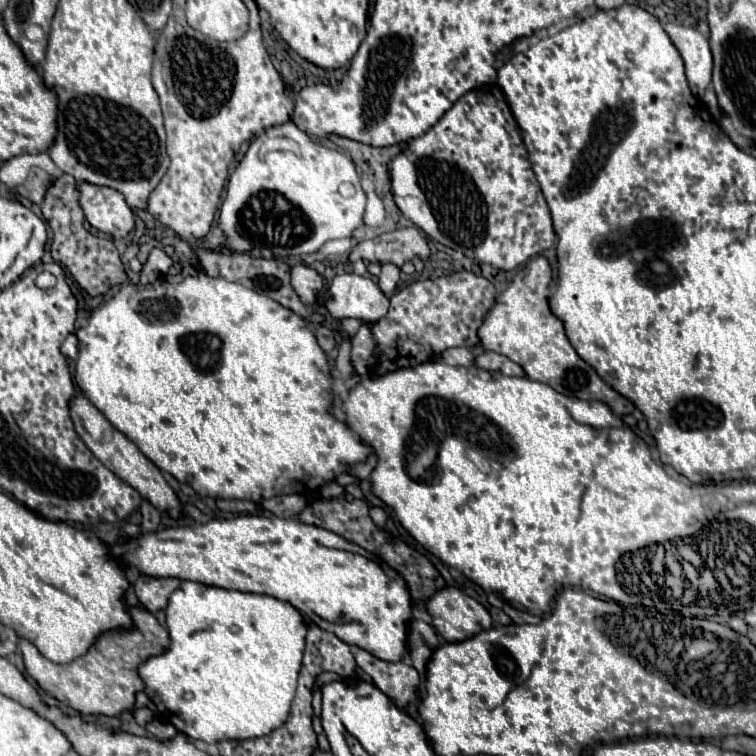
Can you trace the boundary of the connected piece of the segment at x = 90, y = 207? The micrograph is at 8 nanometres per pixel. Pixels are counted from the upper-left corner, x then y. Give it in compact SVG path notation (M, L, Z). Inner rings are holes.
M79 182L79 202L85 212L85 220L93 228L115 236L115 240L127 236L135 226L133 212L123 194L113 188Z

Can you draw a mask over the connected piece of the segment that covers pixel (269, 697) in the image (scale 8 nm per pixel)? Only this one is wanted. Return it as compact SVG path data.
M181 582L181 586L169 598L165 616L171 640L167 650L159 656L147 658L137 668L141 680L145 682L145 694L157 706L157 714L165 722L173 724L179 732L195 740L213 744L233 738L247 740L265 736L287 720L291 700L295 696L297 674L301 668L307 634L303 616L291 604L281 602L273 596Z

